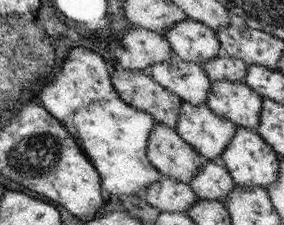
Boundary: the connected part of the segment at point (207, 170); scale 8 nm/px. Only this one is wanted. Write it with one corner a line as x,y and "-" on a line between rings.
207,160
189,185
199,198
225,202
235,189
236,182
219,160

